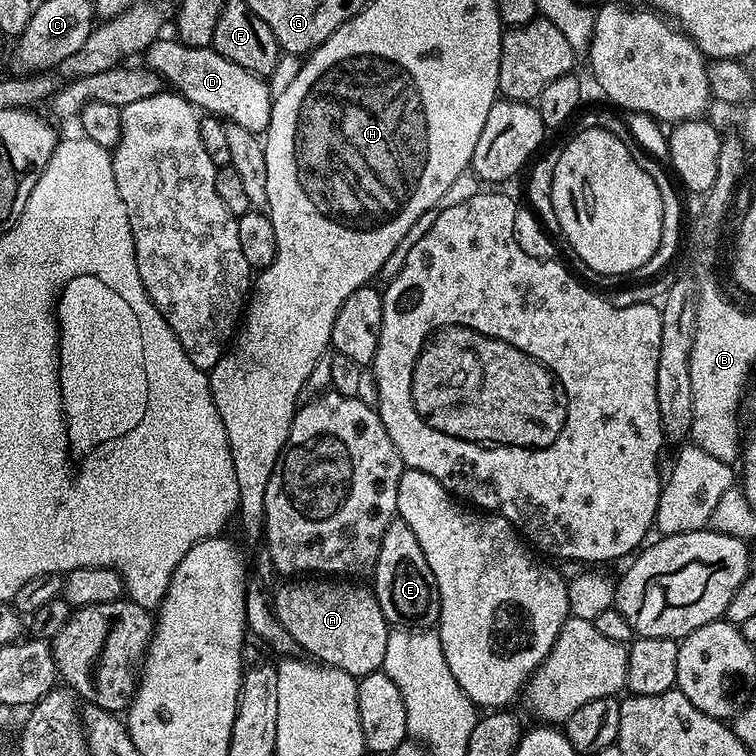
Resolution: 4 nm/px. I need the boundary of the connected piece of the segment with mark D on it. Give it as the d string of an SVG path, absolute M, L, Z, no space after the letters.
M158 38L147 48L146 64L164 79L165 85L175 89L197 110L203 110L224 122L237 124L257 134L267 132L274 97L265 77L236 65L213 47L195 48L181 44L176 38L164 39Z

